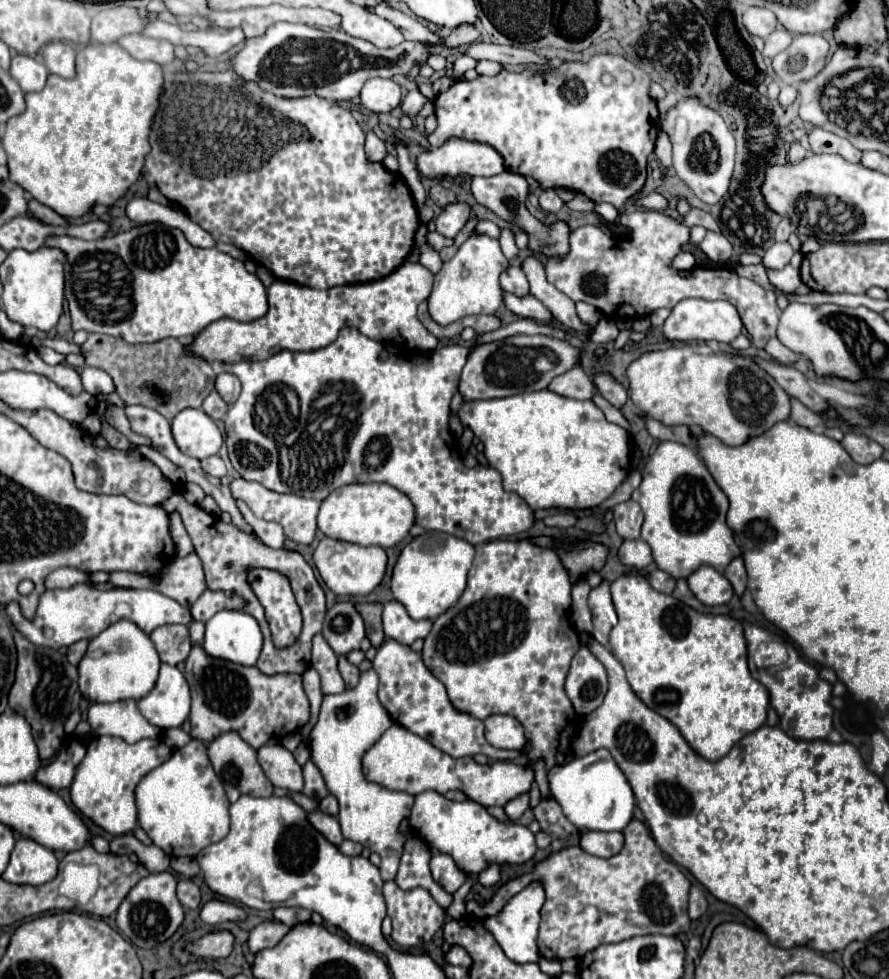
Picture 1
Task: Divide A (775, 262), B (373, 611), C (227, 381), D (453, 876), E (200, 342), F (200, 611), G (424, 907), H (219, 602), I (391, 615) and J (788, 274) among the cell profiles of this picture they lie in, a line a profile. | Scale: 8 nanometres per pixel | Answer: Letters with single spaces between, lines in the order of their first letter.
A
B
C
D
E
F H
G
I
J

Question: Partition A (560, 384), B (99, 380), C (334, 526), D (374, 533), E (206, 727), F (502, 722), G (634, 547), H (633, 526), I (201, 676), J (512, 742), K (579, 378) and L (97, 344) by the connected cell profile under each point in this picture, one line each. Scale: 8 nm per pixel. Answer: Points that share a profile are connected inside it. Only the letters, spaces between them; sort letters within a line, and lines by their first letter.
A K
B
C D
E I
F J
G
H
L

